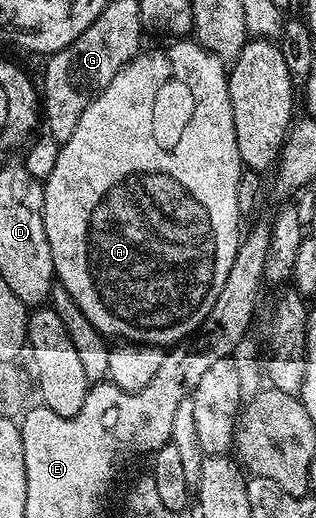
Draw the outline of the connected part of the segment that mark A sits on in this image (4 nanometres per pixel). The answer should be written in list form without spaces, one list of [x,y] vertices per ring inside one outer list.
[[[178,38],[170,42],[167,48],[154,48],[151,52],[146,51],[139,51],[134,59],[122,67],[120,74],[116,74],[116,78],[112,78],[112,82],[108,82],[108,86],[91,102],[88,110],[84,110],[84,114],[80,114],[80,122],[76,122],[76,131],[72,133],[72,138],[68,138],[59,147],[58,157],[56,158],[56,170],[52,170],[52,174],[44,181],[42,217],[44,218],[44,234],[48,234],[48,246],[52,250],[52,262],[54,263],[54,274],[57,283],[62,284],[64,290],[68,290],[68,294],[72,294],[72,302],[76,302],[76,306],[80,306],[80,310],[84,310],[84,318],[88,318],[88,322],[92,322],[92,326],[96,326],[98,333],[107,338],[118,336],[114,338],[122,342],[173,346],[179,340],[184,340],[187,336],[198,331],[198,327],[208,318],[216,298],[220,298],[220,290],[224,290],[224,282],[228,282],[228,270],[232,270],[232,258],[236,258],[236,250],[240,243],[240,228],[238,232],[238,219],[240,219],[238,183],[242,177],[244,165],[240,158],[240,150],[236,146],[236,126],[232,118],[232,102],[228,94],[228,72],[222,61],[218,60],[208,50],[204,50],[190,38]]]

